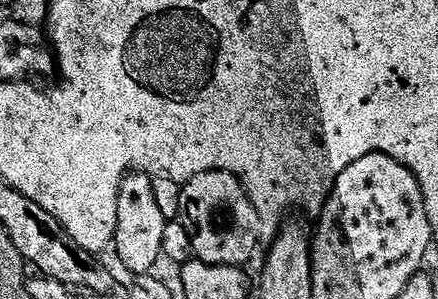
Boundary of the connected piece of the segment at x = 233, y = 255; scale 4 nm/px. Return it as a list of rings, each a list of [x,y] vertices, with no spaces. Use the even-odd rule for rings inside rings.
[[[211,170],[183,183],[179,221],[190,232],[192,252],[210,265],[243,267],[260,242],[262,223],[243,184],[225,170]]]

